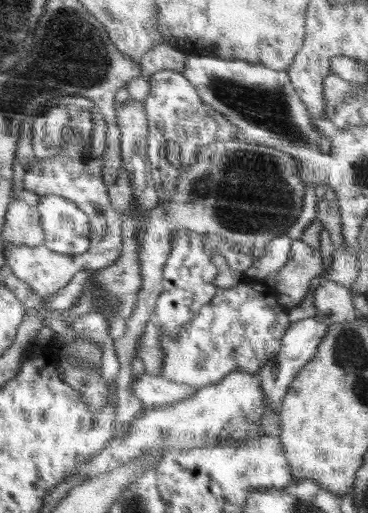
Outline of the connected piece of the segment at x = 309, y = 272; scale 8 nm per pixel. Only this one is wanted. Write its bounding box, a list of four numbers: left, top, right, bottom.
[265,219,323,309]

